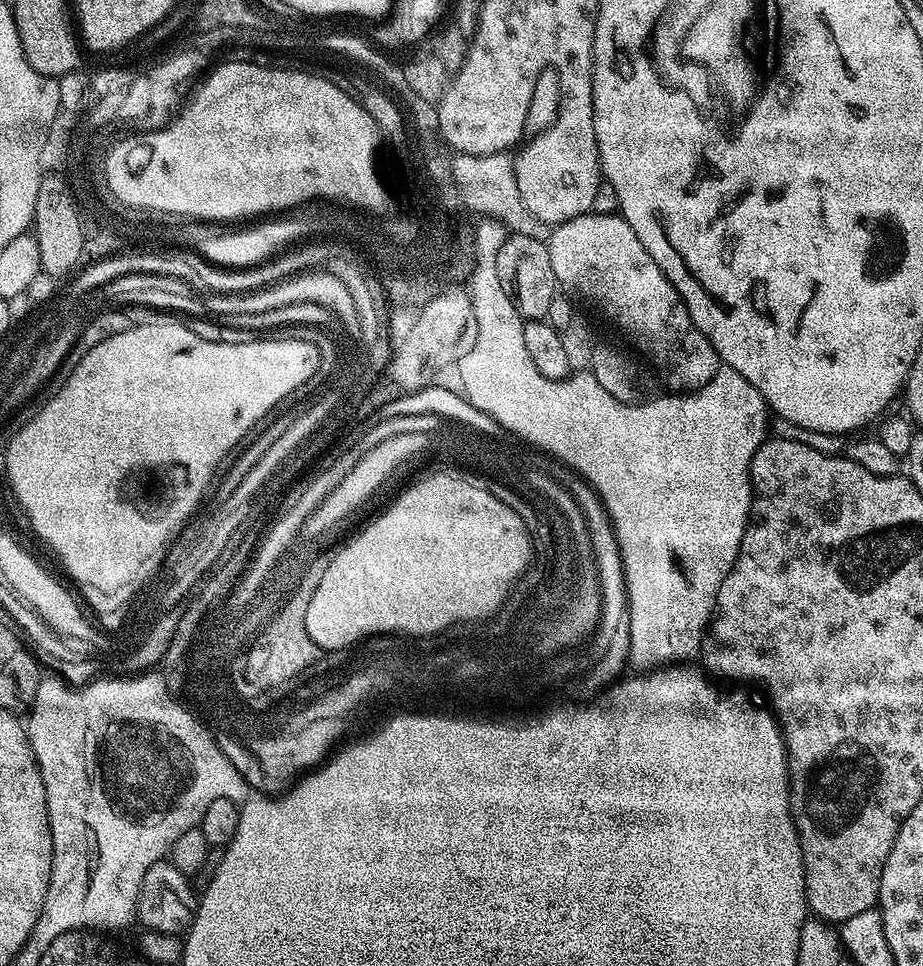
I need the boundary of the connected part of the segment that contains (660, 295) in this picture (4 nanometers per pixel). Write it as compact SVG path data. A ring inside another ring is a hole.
M584 212L581 216L574 216L555 225L549 231L546 243L557 285L569 293L577 292L584 300L593 300L597 310L606 319L613 320L652 359L652 364L660 371L661 378L672 387L669 389L700 388L706 382L710 382L710 378L714 378L716 369L722 364L714 346L696 329L678 290L674 290L666 274L662 274L658 262L654 262L654 258L646 254L646 246L638 242L638 234L630 230L623 216Z

